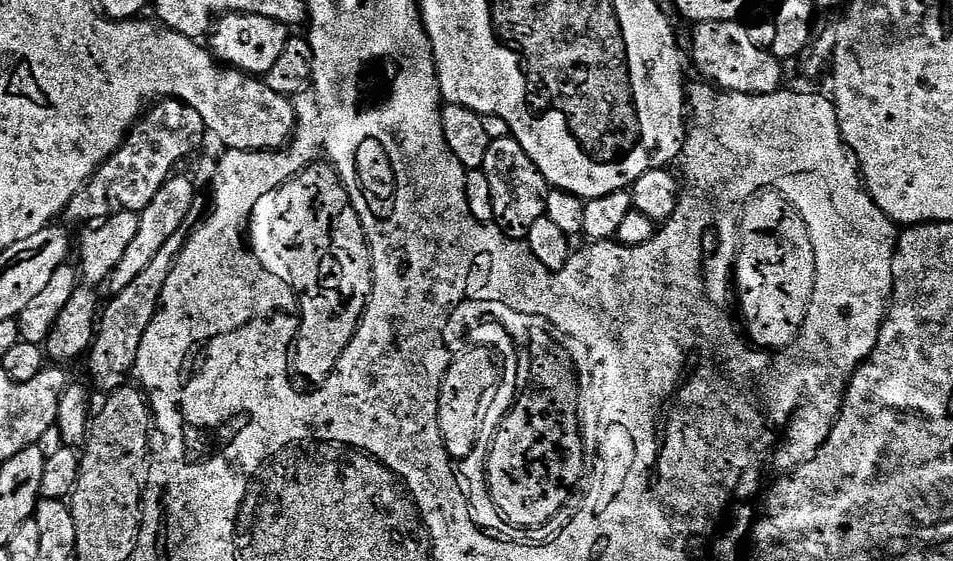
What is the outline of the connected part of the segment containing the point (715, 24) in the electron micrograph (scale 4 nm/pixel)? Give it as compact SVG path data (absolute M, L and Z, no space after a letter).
M739 19L735 20L701 20L695 25L692 32L692 52L690 48L690 60L696 63L698 71L704 75L707 83L722 88L726 92L741 92L751 96L761 96L777 91L780 84L781 61L772 55L771 51L760 48L750 38L747 27Z

